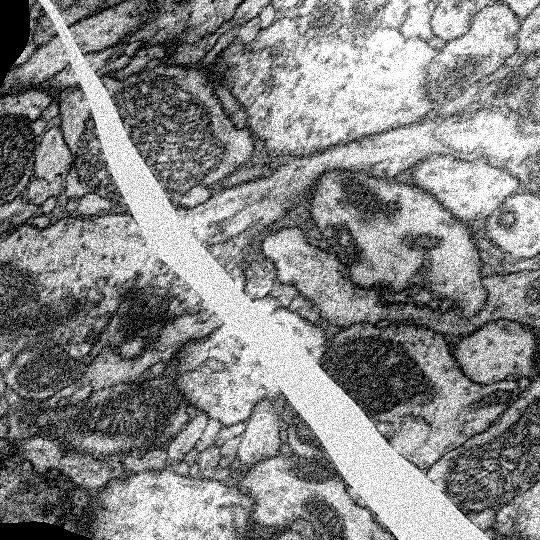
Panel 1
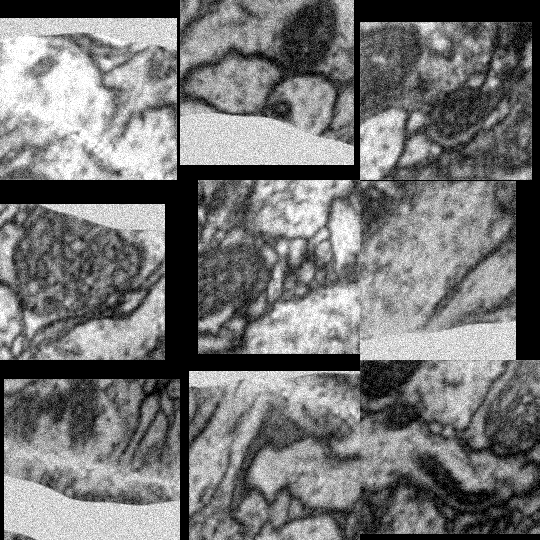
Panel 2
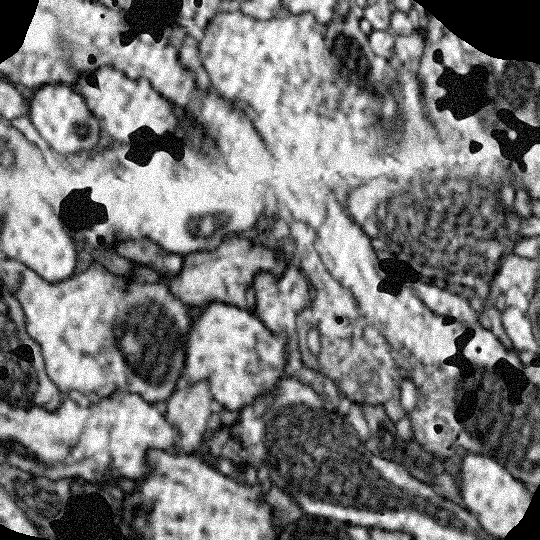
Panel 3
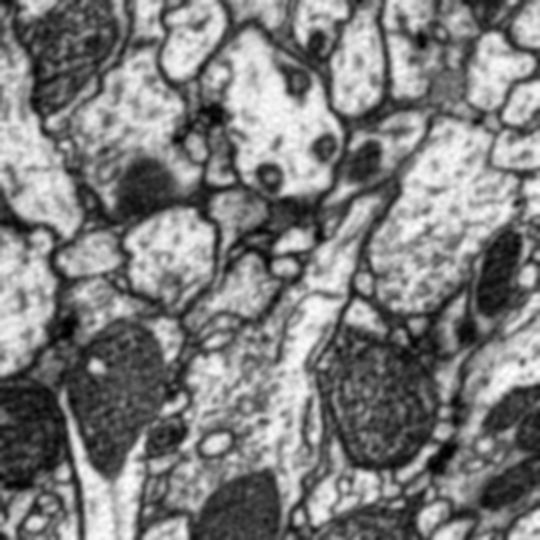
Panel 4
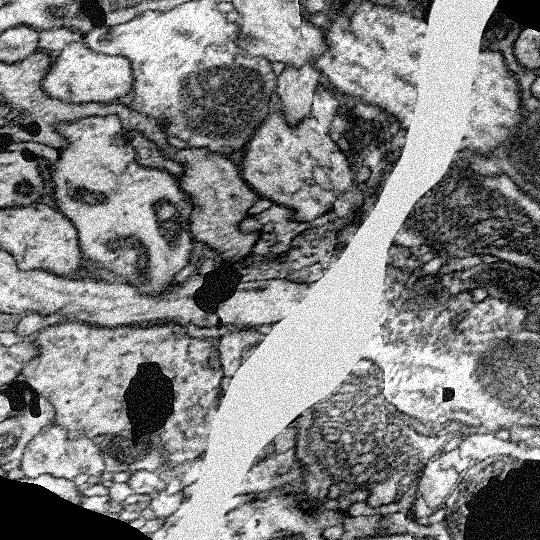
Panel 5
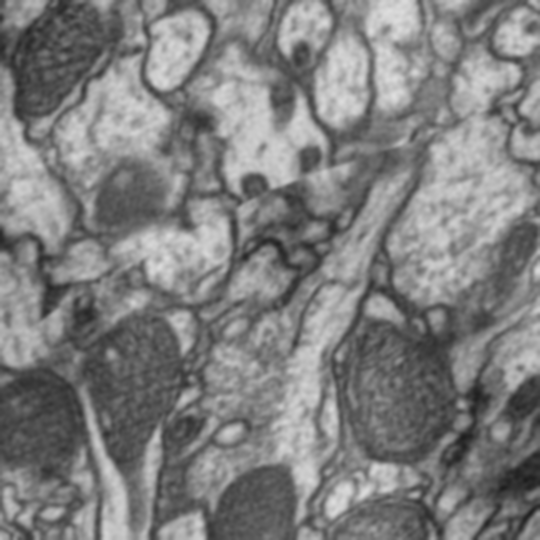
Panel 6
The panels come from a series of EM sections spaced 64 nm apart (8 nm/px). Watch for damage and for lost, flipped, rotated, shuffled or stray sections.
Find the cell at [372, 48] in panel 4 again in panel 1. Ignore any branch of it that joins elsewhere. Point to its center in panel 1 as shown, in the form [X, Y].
[471, 189]

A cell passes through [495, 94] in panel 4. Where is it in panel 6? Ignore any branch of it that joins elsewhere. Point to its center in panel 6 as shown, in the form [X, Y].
[480, 78]

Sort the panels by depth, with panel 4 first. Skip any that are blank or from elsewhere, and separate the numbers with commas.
4, 6, 3, 5, 2, 1

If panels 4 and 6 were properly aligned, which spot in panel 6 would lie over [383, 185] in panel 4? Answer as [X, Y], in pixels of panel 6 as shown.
[399, 176]

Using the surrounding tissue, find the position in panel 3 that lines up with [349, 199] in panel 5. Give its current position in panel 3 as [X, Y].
[267, 388]

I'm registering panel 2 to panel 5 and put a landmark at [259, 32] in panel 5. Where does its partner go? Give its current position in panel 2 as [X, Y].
[399, 432]

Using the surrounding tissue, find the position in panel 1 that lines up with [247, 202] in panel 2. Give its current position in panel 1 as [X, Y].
[195, 351]

